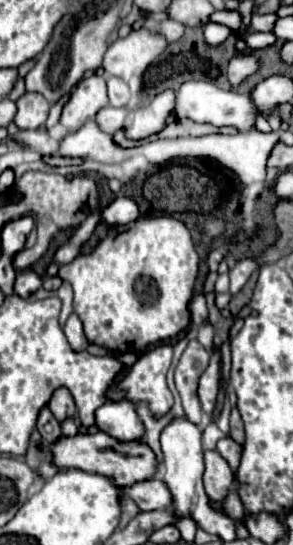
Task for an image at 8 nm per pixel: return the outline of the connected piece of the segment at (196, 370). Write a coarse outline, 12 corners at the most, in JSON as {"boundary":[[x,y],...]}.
{"boundary":[[190,340],[174,372],[186,418],[202,422],[198,380],[210,354]]}

